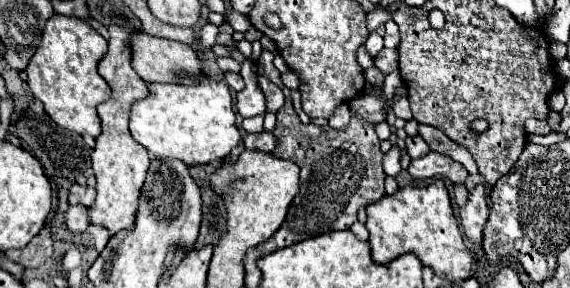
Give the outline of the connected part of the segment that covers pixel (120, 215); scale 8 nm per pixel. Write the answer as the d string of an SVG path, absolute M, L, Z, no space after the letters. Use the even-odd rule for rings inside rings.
M110 25L108 31L110 31L108 53L100 59L98 73L108 81L112 97L110 101L98 105L98 115L102 119L102 133L96 137L96 147L92 151L92 167L98 181L96 183L98 197L90 207L90 221L108 227L110 233L114 235L120 229L132 229L138 207L138 195L150 165L148 151L142 145L138 145L128 131L132 103L146 99L148 83L142 81L142 77L138 77L138 73L134 73L132 69L130 41L140 31L134 27L120 27L120 25Z

